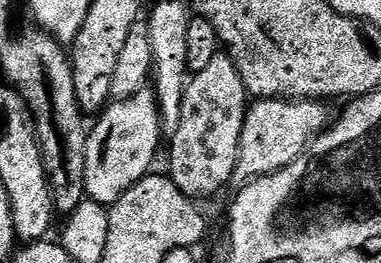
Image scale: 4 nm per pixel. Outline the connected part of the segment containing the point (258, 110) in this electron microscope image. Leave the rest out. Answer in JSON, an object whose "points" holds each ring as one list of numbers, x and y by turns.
{"points":[[257,99,246,108,239,143,239,159,233,172,238,186,256,177,266,177,299,159,313,143,313,138,330,124,328,104,317,99]]}

